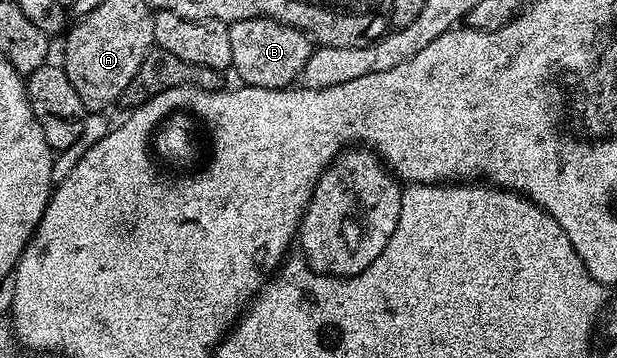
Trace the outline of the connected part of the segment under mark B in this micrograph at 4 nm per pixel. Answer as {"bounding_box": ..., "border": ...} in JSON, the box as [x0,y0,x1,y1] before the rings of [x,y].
{"bounding_box":[229,16,314,88],"border":[[[266,16],[235,20],[229,24],[231,34],[231,65],[232,71],[237,71],[237,76],[242,85],[250,88],[288,88],[300,77],[303,66],[307,66],[307,58],[313,52],[314,45],[310,37],[297,28],[281,24],[277,20],[269,20]]]}

